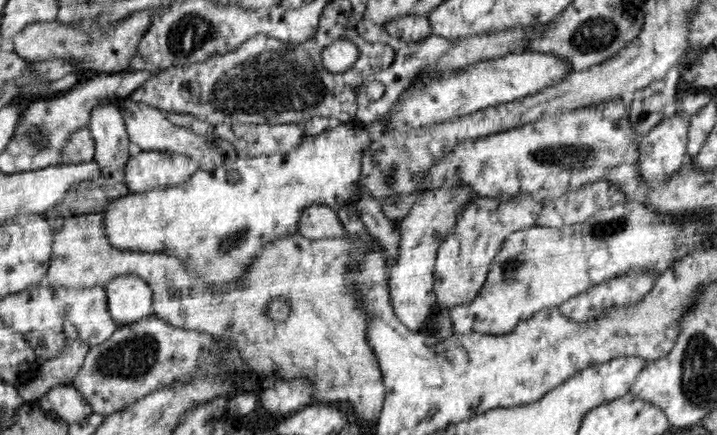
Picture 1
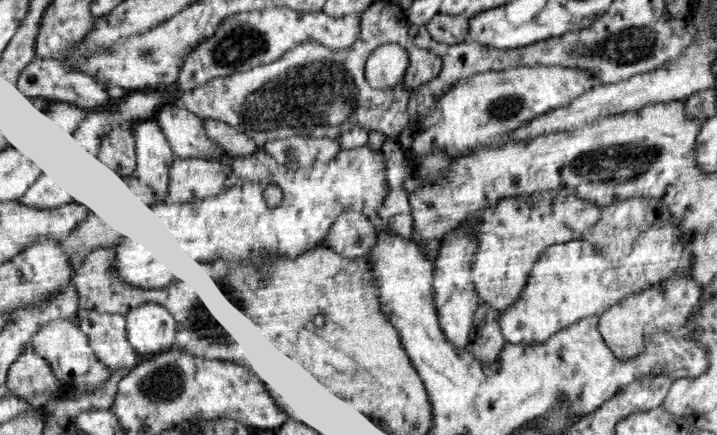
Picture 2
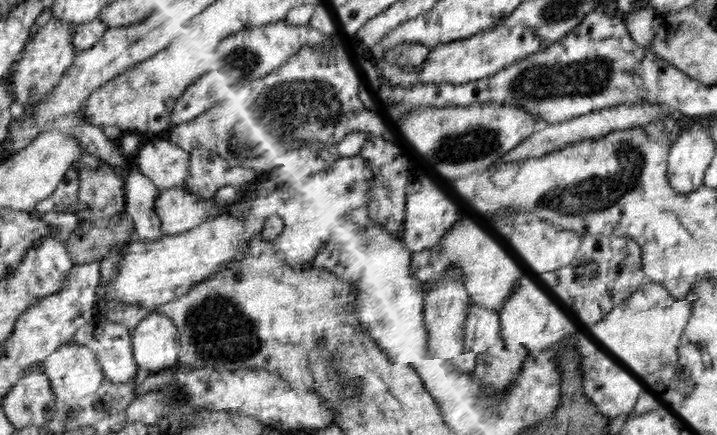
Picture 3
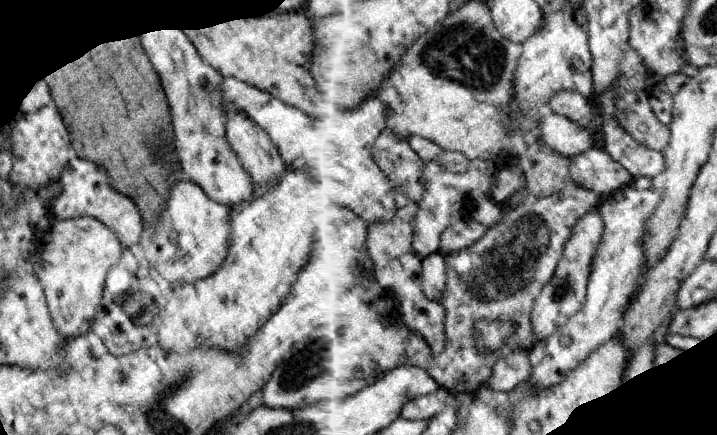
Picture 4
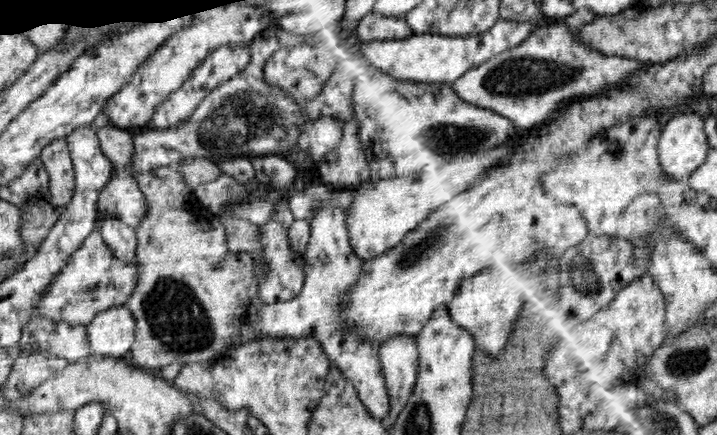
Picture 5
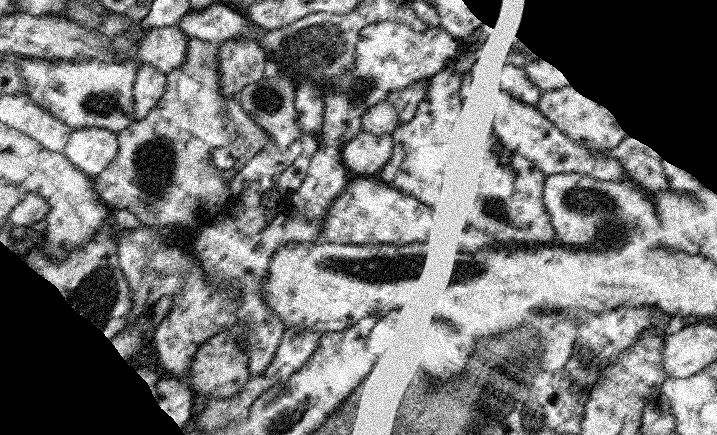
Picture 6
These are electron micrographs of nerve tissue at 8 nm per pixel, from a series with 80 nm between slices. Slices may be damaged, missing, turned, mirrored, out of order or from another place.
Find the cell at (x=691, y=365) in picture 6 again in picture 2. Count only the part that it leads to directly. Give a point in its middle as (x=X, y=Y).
(x=716, y=147)

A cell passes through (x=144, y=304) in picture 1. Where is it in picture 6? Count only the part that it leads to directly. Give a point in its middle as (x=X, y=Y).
(x=92, y=151)

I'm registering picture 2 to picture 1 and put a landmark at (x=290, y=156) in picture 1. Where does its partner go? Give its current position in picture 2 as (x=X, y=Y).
(x=327, y=172)

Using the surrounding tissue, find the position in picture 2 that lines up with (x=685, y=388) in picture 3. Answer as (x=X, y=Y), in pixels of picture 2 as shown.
(x=694, y=369)

